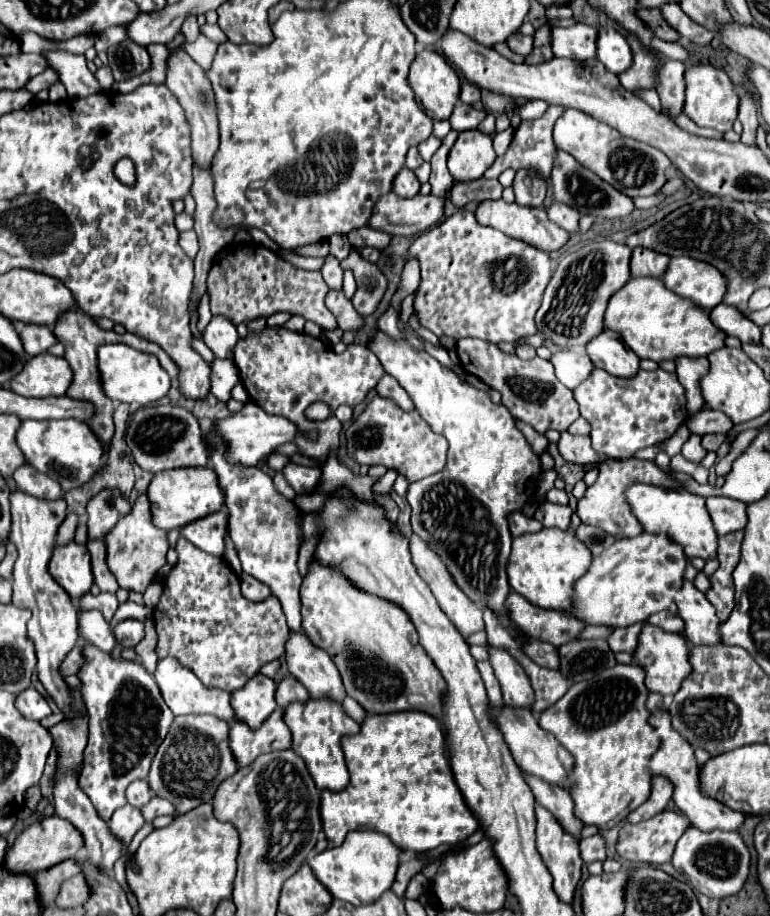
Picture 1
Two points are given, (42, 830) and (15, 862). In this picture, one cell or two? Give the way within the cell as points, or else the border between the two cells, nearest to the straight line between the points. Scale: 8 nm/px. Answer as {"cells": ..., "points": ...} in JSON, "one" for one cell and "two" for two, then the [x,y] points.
{"cells":"one","points":[[32,847]]}

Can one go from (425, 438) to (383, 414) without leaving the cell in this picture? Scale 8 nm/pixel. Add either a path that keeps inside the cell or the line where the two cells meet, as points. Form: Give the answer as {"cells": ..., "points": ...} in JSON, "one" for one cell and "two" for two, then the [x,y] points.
{"cells":"one","points":[[406,436]]}

